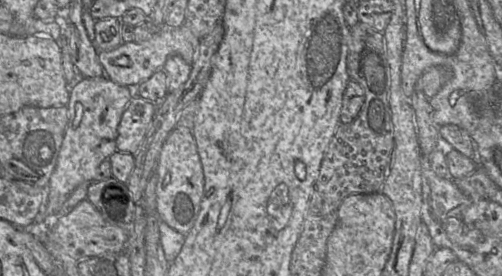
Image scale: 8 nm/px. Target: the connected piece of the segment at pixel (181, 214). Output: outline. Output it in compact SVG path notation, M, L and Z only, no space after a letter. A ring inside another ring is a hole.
M176 126L169 133L159 153L156 171L156 214L186 235L197 219L204 192L204 173L192 129Z

